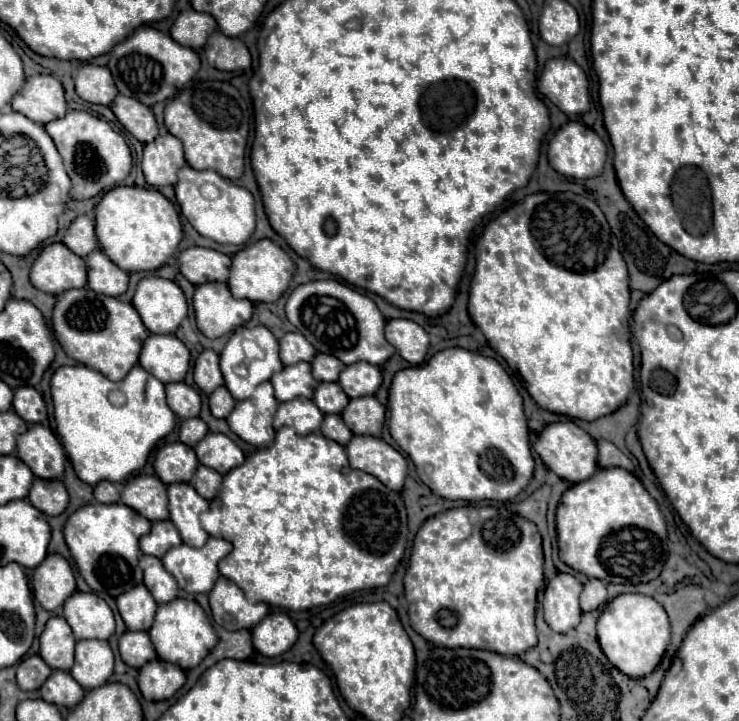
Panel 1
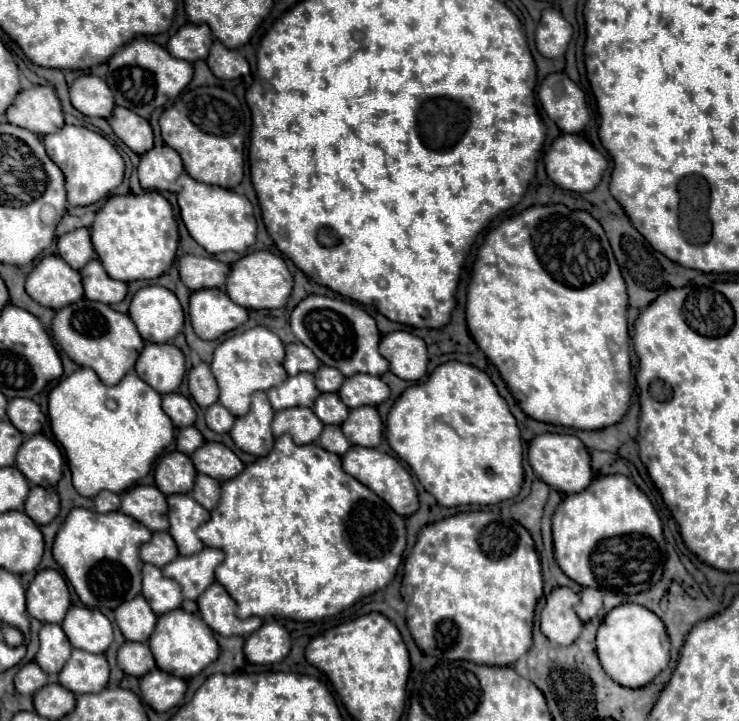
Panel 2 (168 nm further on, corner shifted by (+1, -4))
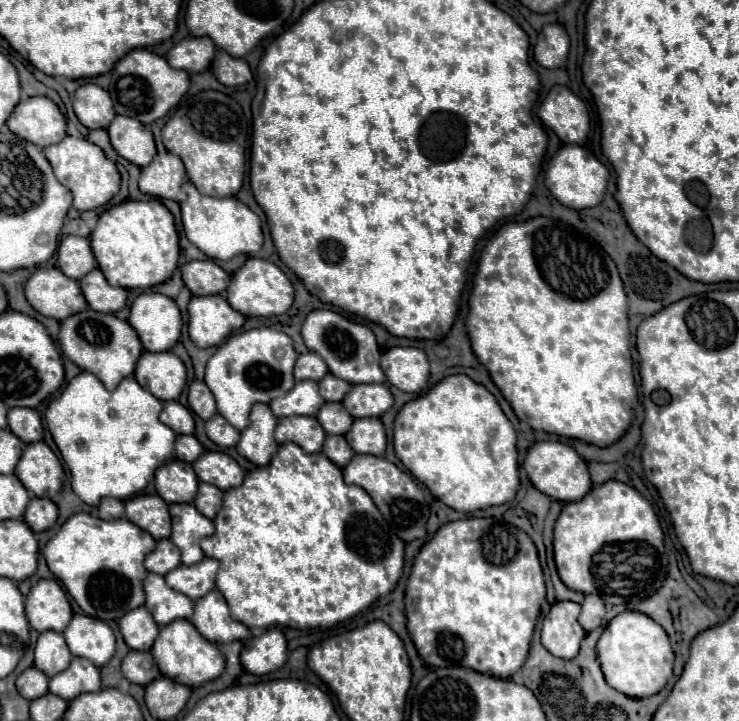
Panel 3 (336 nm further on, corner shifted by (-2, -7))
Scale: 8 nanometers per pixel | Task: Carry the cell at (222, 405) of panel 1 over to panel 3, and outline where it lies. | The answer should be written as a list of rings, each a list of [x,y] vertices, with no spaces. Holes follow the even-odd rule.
[[[215,414],[211,420],[205,422],[205,432],[209,440],[213,440],[221,448],[231,448],[239,442],[239,432],[221,414]]]

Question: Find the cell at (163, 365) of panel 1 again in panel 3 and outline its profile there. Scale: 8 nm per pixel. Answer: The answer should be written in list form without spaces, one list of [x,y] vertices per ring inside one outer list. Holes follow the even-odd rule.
[[[143,352],[133,376],[145,390],[151,386],[151,394],[161,402],[177,400],[187,380],[185,366],[173,352]]]

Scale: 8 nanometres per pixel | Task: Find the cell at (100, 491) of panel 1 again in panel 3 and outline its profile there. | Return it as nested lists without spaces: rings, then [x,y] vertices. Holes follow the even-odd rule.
[[[103,498],[101,504],[99,504],[99,516],[101,516],[103,520],[121,518],[123,512],[125,512],[123,500],[117,500],[117,498]]]

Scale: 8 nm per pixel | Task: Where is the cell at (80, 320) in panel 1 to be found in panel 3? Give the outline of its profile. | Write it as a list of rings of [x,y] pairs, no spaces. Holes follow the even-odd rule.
[[[91,308],[73,314],[71,318],[61,322],[59,348],[63,356],[77,364],[81,370],[95,374],[107,390],[115,390],[123,378],[131,376],[139,356],[143,354],[143,346],[139,342],[137,332],[125,320],[119,320],[113,314],[95,312]]]

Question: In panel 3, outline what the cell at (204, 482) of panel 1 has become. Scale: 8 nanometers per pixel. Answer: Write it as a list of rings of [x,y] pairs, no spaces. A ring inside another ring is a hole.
[[[201,482],[197,498],[193,504],[195,504],[195,508],[199,508],[199,512],[203,512],[203,516],[213,520],[221,508],[221,500],[223,500],[223,492],[219,488]]]

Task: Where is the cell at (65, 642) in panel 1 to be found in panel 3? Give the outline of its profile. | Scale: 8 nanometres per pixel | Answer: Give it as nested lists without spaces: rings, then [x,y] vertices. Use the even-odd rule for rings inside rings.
[[[43,632],[39,634],[35,646],[35,668],[39,668],[47,678],[63,672],[71,662],[71,652],[59,632]]]

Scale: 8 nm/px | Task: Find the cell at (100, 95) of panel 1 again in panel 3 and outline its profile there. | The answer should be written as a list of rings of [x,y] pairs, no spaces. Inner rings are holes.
[[[97,84],[79,86],[73,98],[73,108],[79,122],[89,130],[107,128],[115,118],[115,108],[109,94]]]

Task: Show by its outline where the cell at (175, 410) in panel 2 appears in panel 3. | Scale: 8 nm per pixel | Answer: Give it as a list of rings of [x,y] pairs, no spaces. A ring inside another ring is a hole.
[[[167,402],[163,404],[163,412],[159,414],[159,420],[167,424],[175,434],[193,434],[195,424],[191,412],[181,406],[179,402]]]

